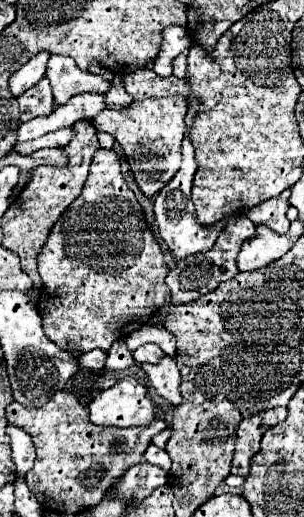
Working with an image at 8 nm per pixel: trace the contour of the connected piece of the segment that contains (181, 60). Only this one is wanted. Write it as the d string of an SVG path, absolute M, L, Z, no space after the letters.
M185 48L185 50L173 60L173 74L179 76L179 78L185 78L185 80L187 80L187 54L189 54L189 48Z

